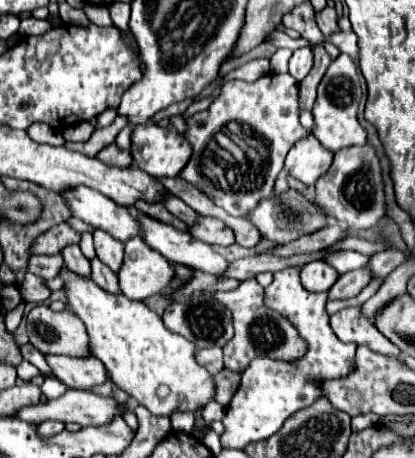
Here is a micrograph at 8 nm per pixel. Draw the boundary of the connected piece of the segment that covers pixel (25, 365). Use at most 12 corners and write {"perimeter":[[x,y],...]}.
{"perimeter":[[29,361],[17,365],[17,375],[23,381],[31,381],[39,375],[39,369]]}

